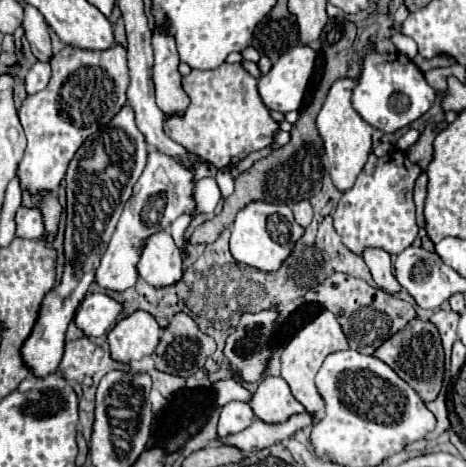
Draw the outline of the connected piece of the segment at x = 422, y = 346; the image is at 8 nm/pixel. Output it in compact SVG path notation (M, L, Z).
M415 317L413 321L409 321L405 329L401 329L391 339L387 339L377 349L375 355L381 361L385 361L403 381L407 381L425 403L437 399L445 375L445 353L443 353L439 331L431 321L421 321Z

